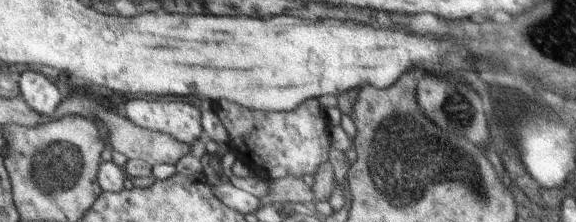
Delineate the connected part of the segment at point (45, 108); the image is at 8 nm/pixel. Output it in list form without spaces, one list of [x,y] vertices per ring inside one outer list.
[[[26,71],[18,77],[26,104],[39,115],[52,116],[63,103],[60,89],[42,73]]]

